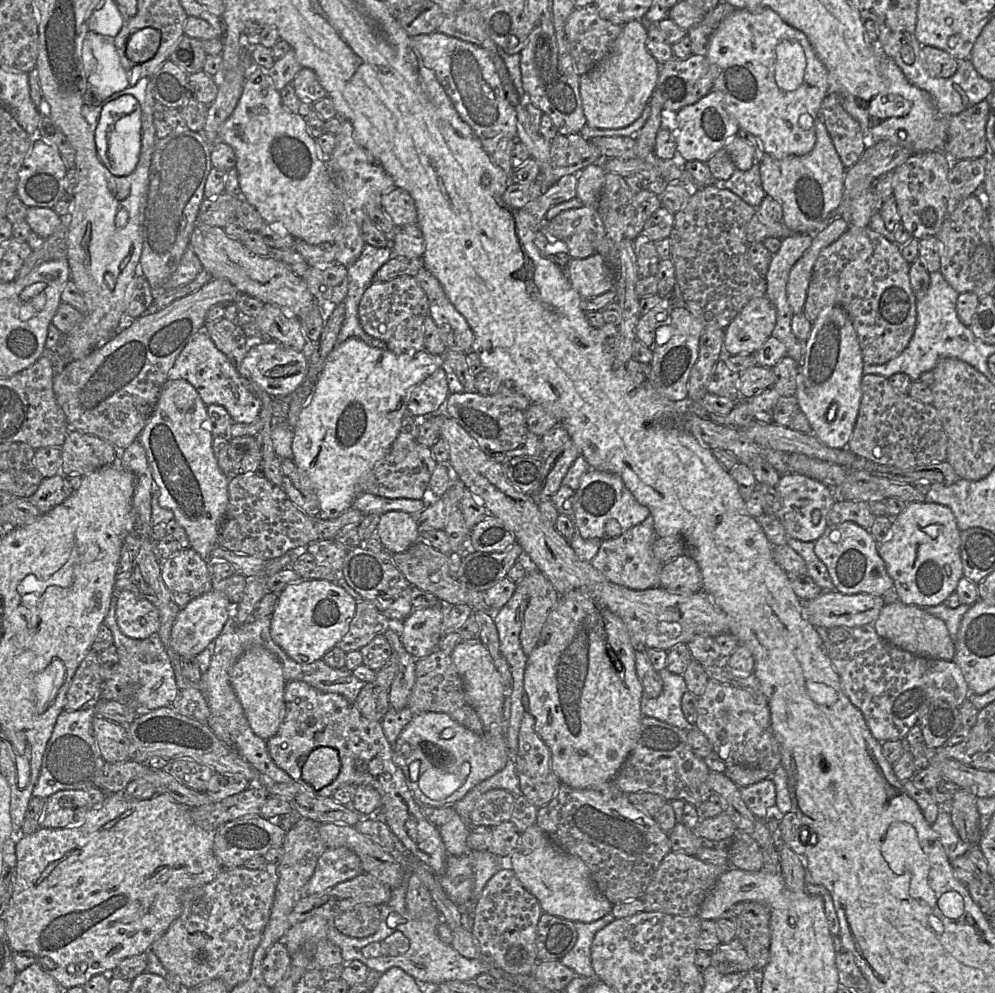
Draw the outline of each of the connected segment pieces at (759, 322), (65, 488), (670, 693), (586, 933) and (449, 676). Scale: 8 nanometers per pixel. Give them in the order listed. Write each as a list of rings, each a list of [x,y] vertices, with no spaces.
[[[766,295],[751,299],[725,329],[724,355],[755,354],[775,324],[776,309]]]
[[[57,474],[50,478],[43,478],[37,491],[28,500],[41,514],[44,514],[61,504],[72,492],[65,477]]]
[[[666,668],[658,673],[663,681],[662,692],[656,698],[642,696],[643,716],[656,718],[686,731],[691,729],[694,726],[687,721],[681,709],[682,696],[688,690],[683,675]]]
[[[608,913],[594,922],[574,922],[577,939],[573,948],[559,960],[561,964],[572,969],[578,976],[596,976],[591,963],[591,945],[595,934],[614,919],[614,915]]]
[[[434,650],[428,656],[415,662],[415,684],[410,694],[407,707],[412,713],[439,712],[446,713],[465,728],[483,734],[484,727],[477,712],[466,700],[464,685],[451,655]]]

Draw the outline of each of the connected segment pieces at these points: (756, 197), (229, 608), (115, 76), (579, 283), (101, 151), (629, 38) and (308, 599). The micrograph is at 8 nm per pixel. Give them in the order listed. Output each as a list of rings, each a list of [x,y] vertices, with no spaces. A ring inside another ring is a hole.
[[[754,163],[747,171],[735,169],[728,180],[716,183],[733,192],[744,202],[756,209],[766,196],[761,183],[759,163]]]
[[[215,590],[204,593],[179,610],[171,630],[171,646],[181,658],[193,658],[218,637],[229,617],[235,618],[236,615],[237,604],[231,603],[223,593]]]
[[[91,32],[91,48],[97,64],[88,76],[88,87],[93,97],[91,105],[99,105],[114,93],[129,87],[129,81],[114,44],[114,37]]]
[[[598,253],[583,259],[570,259],[565,272],[582,298],[601,295],[613,290],[616,285],[616,273]]]
[[[122,95],[102,107],[95,142],[100,160],[113,175],[128,176],[136,168],[141,150],[141,126],[140,104],[133,95]]]
[[[631,20],[622,26],[619,37],[607,56],[589,72],[580,76],[580,95],[586,125],[599,129],[619,129],[632,124],[649,103],[659,77],[660,65],[647,50],[648,30],[640,20]]]
[[[301,580],[290,583],[278,594],[270,620],[270,636],[292,660],[299,664],[311,664],[337,646],[355,615],[356,603],[332,581]]]

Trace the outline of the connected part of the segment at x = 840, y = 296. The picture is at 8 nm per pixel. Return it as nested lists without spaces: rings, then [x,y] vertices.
[[[850,226],[848,230],[843,233],[839,239],[833,242],[831,245],[824,248],[813,268],[810,284],[807,291],[807,297],[804,305],[803,313],[810,322],[814,322],[819,315],[820,311],[828,306],[840,306],[848,314],[854,329],[857,333],[860,348],[863,355],[863,362],[869,365],[881,365],[897,357],[902,351],[908,346],[915,330],[917,321],[917,310],[916,310],[916,297],[911,289],[910,278],[909,278],[910,264],[905,260],[901,253],[901,246],[895,242],[890,242],[884,236],[878,234],[872,230],[869,226],[867,227],[856,227]]]

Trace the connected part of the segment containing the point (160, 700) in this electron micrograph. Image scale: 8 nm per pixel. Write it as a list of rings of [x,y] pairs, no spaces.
[[[114,589],[109,612],[103,623],[112,633],[113,644],[117,649],[119,660],[111,678],[104,681],[99,699],[127,702],[133,698],[141,711],[152,711],[170,706],[176,696],[177,686],[172,663],[166,649],[158,632],[140,640],[127,637],[120,631],[116,623],[118,592]]]

